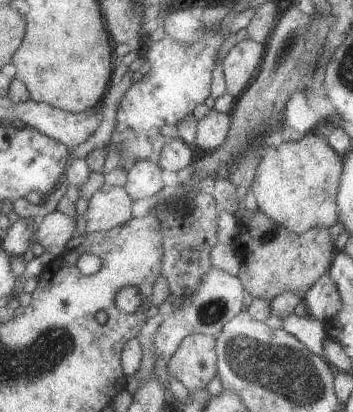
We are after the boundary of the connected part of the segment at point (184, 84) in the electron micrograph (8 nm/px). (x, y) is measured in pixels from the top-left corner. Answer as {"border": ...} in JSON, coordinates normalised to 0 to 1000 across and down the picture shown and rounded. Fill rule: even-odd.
{"border":[[[581,80],[569,100],[513,109],[490,92],[428,102],[405,121],[422,148],[422,175],[397,197],[360,216],[331,265],[326,313],[309,337],[309,354],[337,357],[343,400],[363,408],[388,391],[416,388],[431,371],[450,374],[476,337],[456,325],[462,303],[504,301],[598,231],[601,175],[609,167],[609,133],[646,85]]]}

